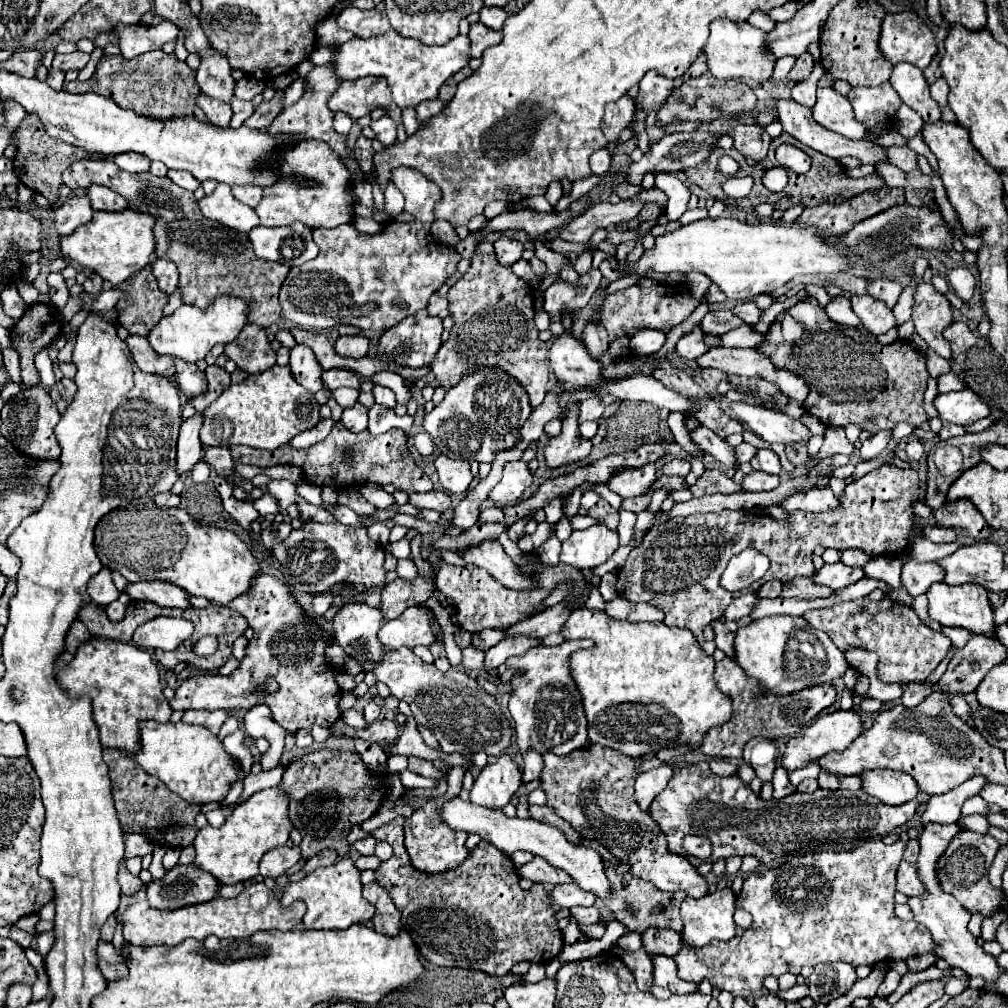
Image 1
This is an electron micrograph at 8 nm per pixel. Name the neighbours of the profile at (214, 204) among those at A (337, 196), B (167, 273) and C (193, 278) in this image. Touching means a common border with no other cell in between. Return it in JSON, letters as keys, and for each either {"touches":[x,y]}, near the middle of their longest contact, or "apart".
{"A":{"touches":[258,216]},"B":"apart","C":{"touches":[217,221]}}

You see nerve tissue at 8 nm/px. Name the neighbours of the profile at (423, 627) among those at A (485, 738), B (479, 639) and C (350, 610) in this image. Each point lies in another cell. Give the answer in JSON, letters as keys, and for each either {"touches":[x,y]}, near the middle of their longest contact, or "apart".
{"A":{"touches":[399,647]},"B":"apart","C":{"touches":[378,638]}}

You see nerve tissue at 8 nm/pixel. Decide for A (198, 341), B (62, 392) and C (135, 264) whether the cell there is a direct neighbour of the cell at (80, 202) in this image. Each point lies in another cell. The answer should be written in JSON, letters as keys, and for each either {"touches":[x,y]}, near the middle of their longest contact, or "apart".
{"A":"apart","B":"apart","C":{"touches":[78,226]}}

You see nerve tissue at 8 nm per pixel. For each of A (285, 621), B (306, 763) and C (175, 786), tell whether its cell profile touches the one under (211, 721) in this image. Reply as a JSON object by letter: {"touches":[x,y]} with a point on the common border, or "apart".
{"A":{"touches":[206,709]},"B":"apart","C":{"touches":[200,725]}}

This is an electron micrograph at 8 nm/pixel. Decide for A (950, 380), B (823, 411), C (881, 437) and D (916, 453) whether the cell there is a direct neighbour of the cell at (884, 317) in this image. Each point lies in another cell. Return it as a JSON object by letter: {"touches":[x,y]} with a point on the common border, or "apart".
{"A":"apart","B":{"touches":[868,331]},"C":"apart","D":"apart"}

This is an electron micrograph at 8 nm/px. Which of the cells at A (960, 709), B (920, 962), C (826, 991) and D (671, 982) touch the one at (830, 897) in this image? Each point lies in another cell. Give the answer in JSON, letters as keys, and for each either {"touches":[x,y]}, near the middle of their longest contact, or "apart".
{"A":"apart","B":{"touches":[920,954]},"C":{"touches":[835,961]},"D":{"touches":[681,977]}}

